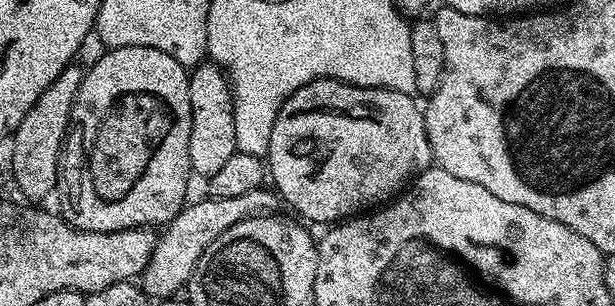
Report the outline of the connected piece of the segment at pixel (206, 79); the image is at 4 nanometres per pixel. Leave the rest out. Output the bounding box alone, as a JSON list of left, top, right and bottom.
[188,62,238,178]

